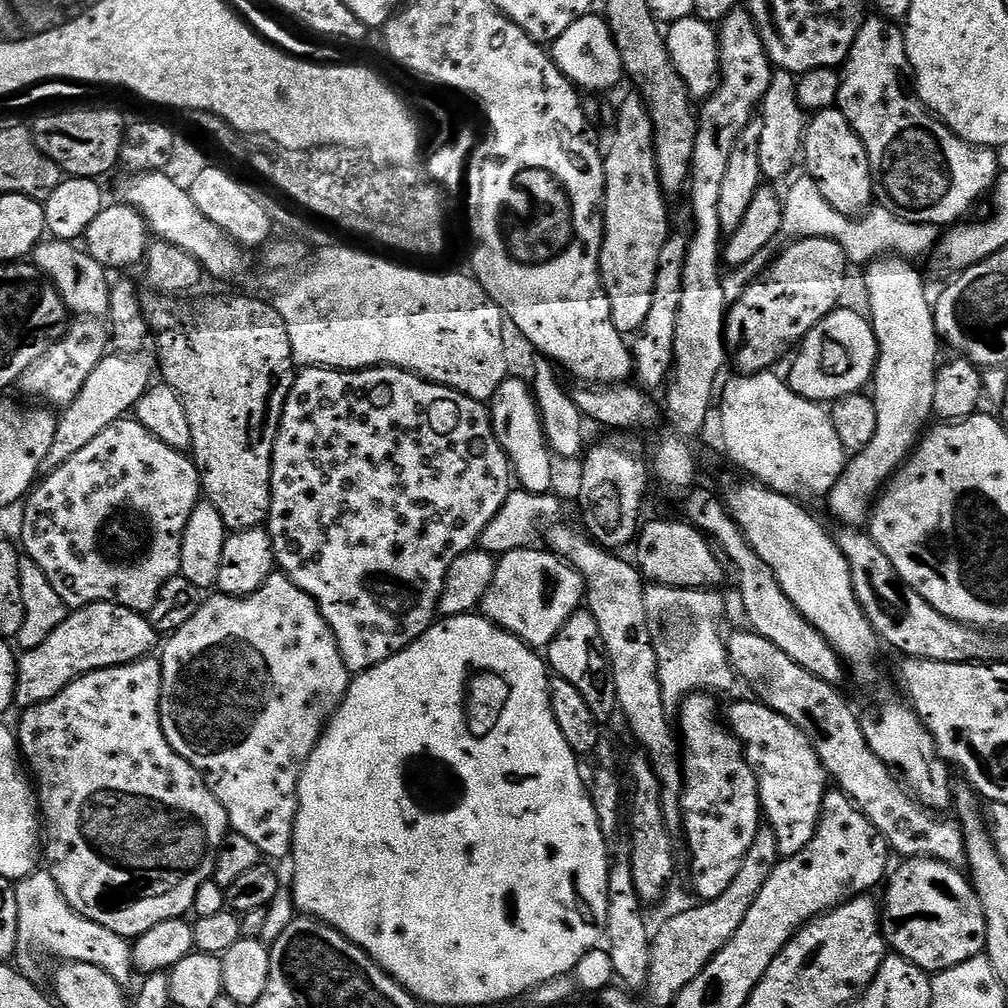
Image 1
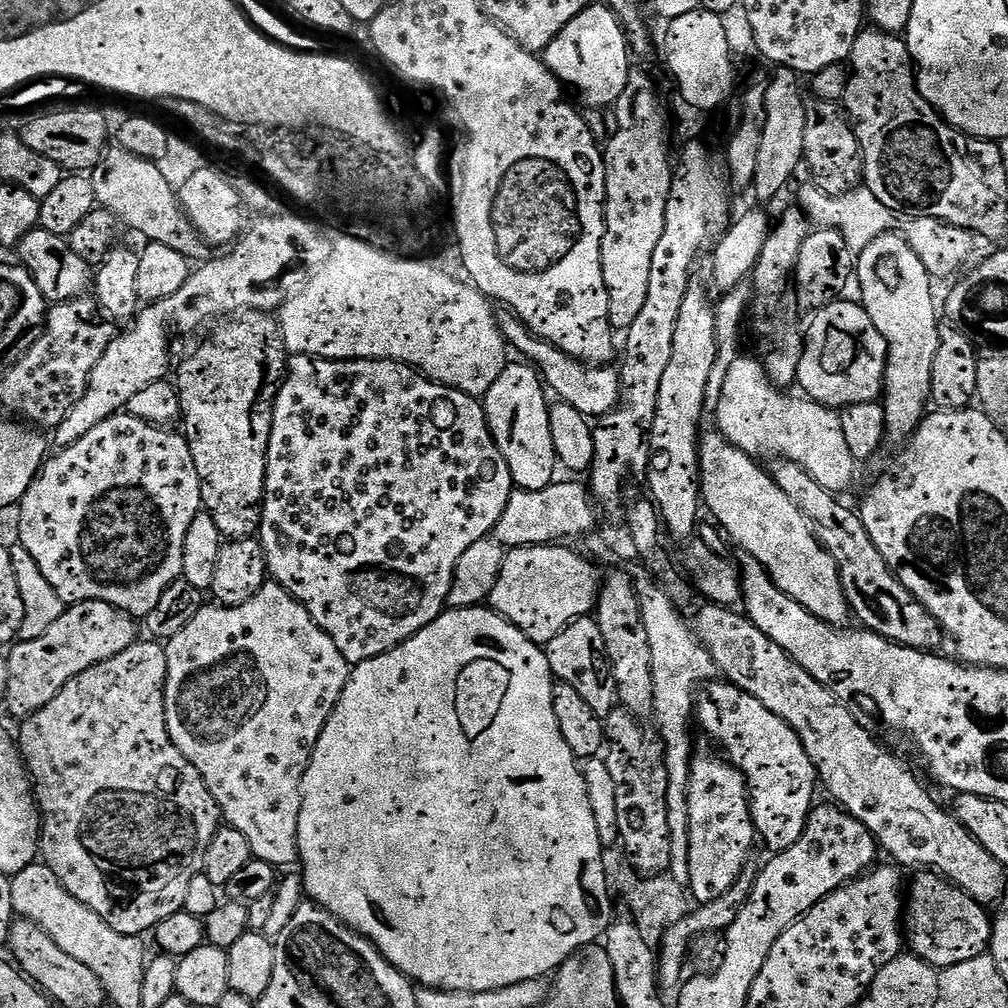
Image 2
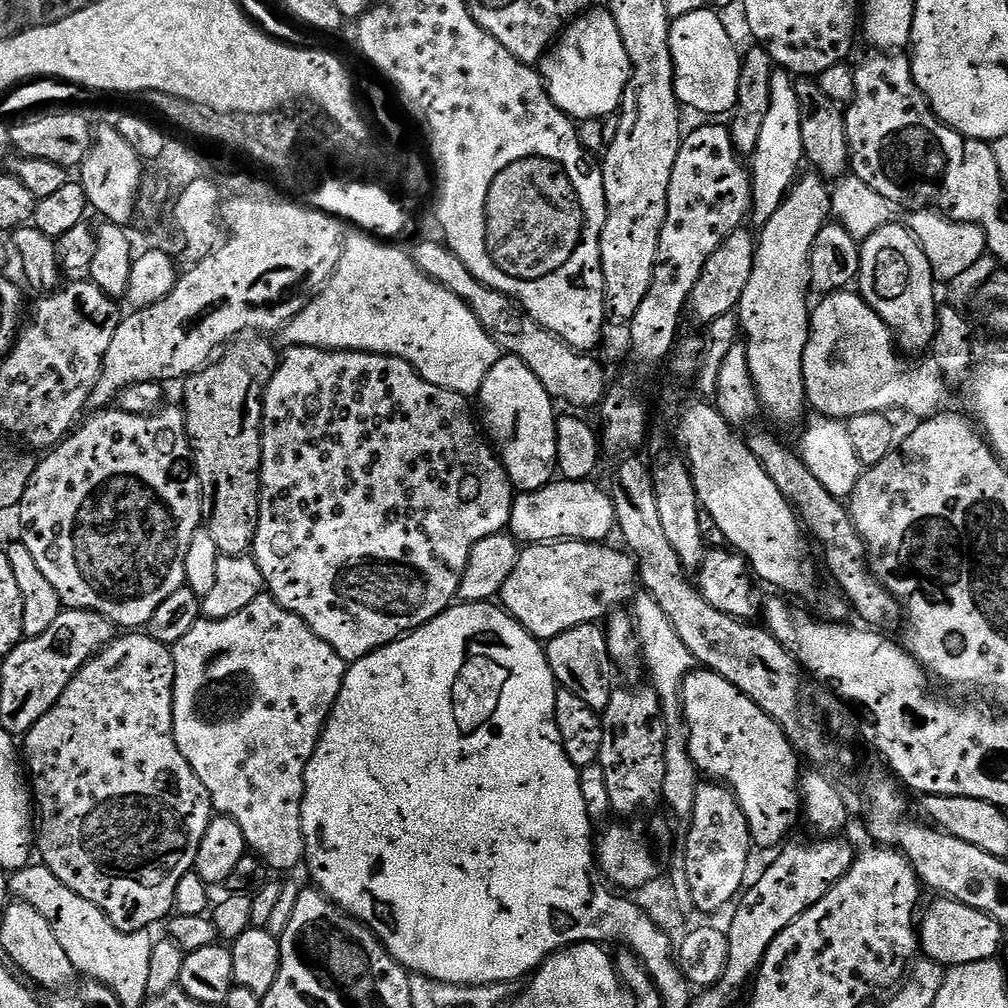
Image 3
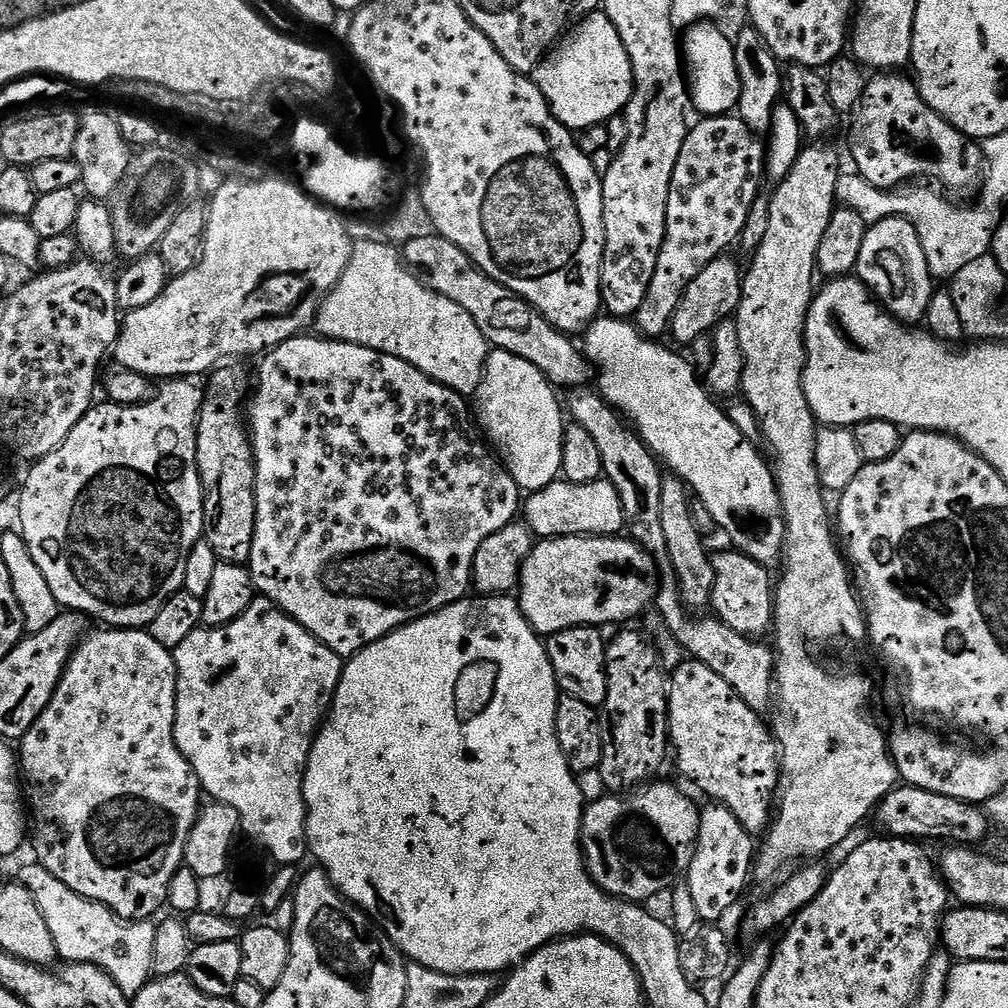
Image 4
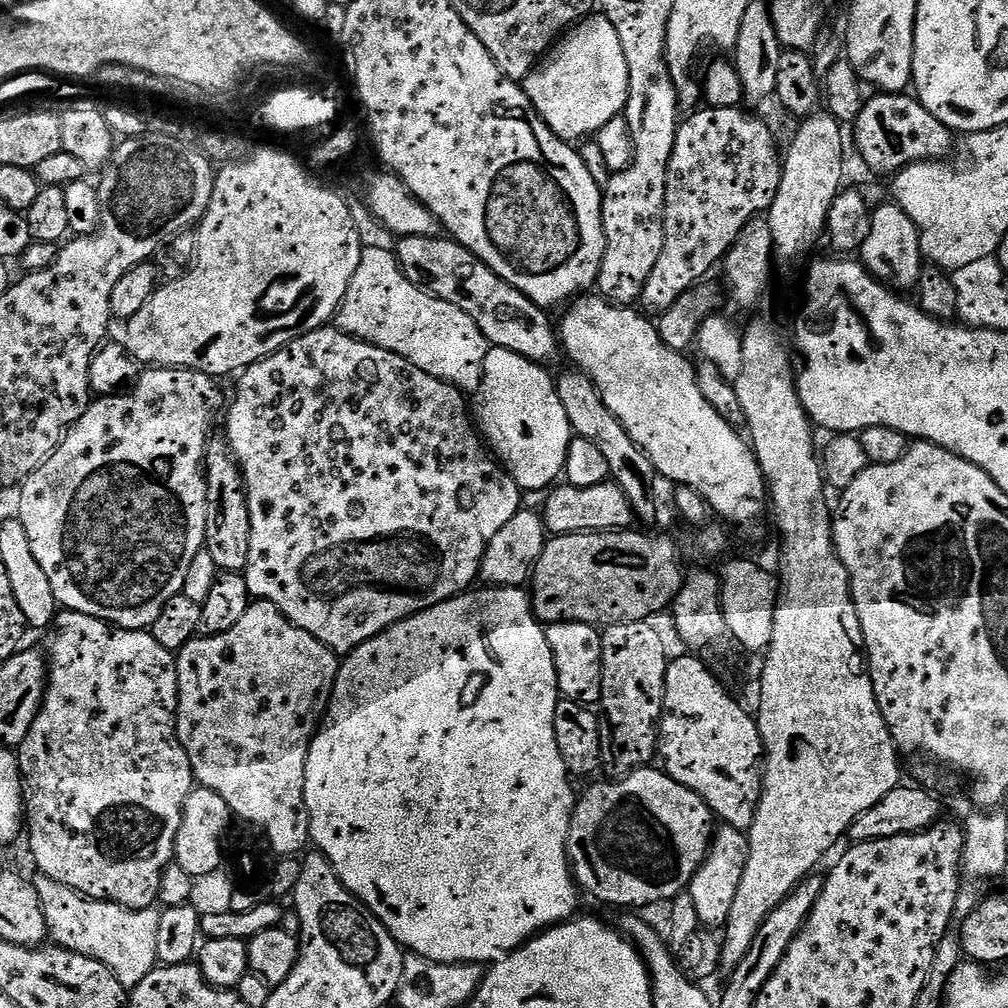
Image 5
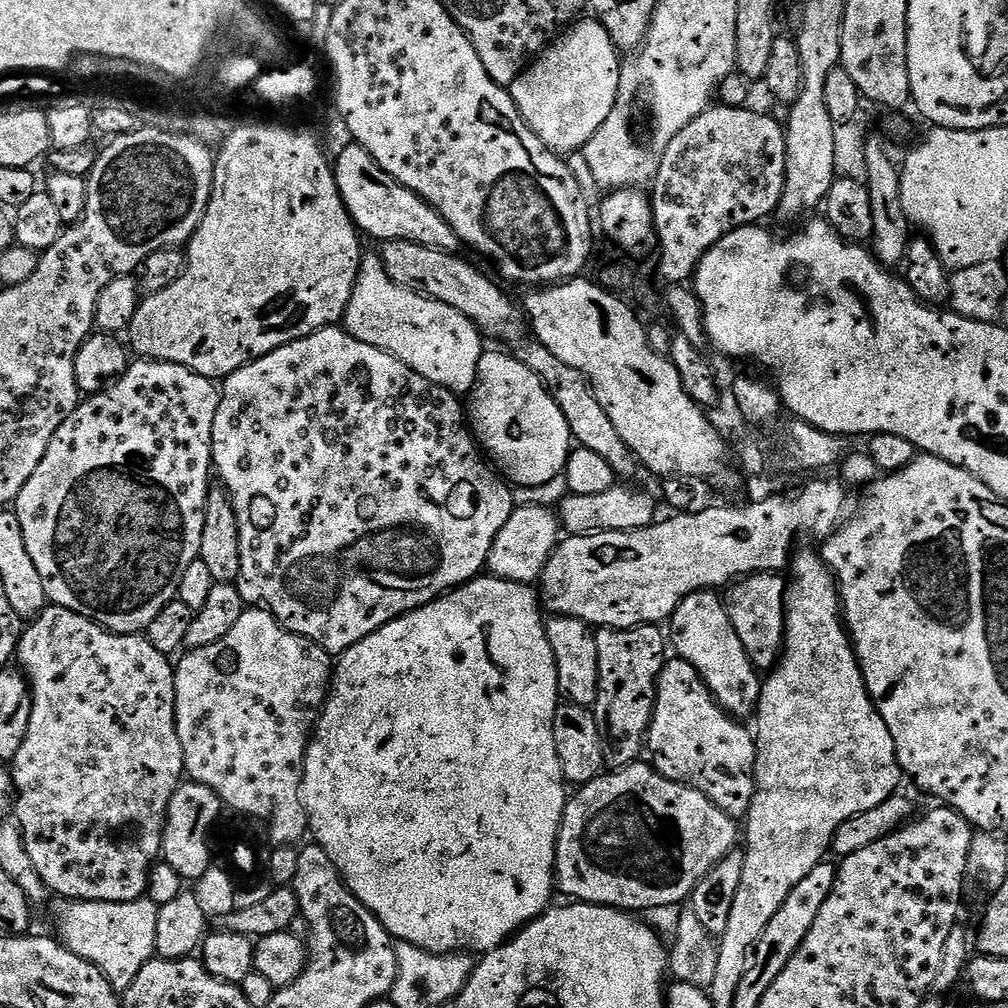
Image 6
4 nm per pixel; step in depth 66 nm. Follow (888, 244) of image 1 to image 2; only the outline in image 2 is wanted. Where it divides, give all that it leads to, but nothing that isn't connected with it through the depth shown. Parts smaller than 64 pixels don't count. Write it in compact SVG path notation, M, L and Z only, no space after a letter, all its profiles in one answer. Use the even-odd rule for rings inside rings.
M805 182L800 188L798 208L817 229L829 228L842 234L842 238L846 240L846 246L850 246L854 254L866 250L870 242L874 242L880 235L886 235L898 229L905 242L922 260L922 265L932 278L954 275L971 258L972 251L978 243L977 237L964 228L956 228L953 224L944 224L941 220L925 216L905 219L903 221L905 224L901 228L898 227L901 217L886 206L882 206L882 202L874 198L874 194L867 186L857 186L842 196L831 196L822 191L817 184Z

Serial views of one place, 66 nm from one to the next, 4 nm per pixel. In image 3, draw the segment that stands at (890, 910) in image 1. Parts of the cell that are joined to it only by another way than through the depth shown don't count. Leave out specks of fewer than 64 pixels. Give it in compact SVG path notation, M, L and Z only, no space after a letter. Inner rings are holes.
M936 898L925 912L923 909L922 919L918 924L918 944L923 955L941 966L969 964L999 957L1000 943L1004 936L1005 929L1000 927L994 917L947 898Z

